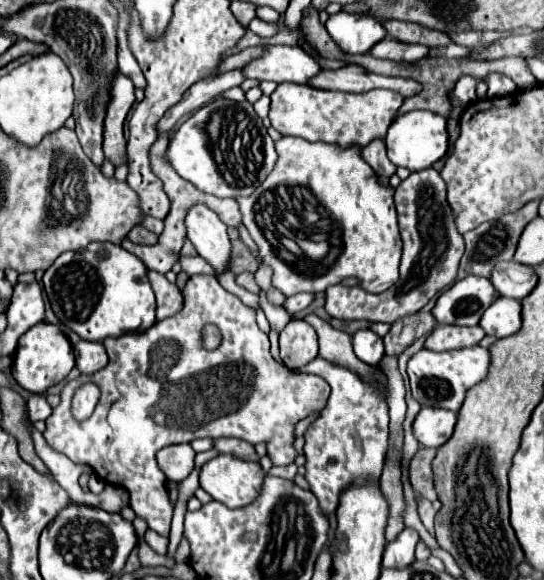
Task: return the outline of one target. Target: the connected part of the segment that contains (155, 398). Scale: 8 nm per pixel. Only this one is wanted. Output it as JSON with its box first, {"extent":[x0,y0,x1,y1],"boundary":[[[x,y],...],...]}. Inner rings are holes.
{"extent":[43,275,329,537],"boundary":[[[191,275],[185,285],[183,299],[183,309],[177,315],[155,323],[151,329],[105,339],[103,345],[109,355],[107,367],[95,375],[81,375],[63,387],[61,403],[45,421],[47,429],[43,433],[51,449],[67,455],[73,463],[89,465],[105,483],[127,489],[131,497],[129,507],[135,515],[145,519],[149,529],[165,537],[169,535],[173,507],[167,497],[167,477],[157,465],[159,449],[177,443],[191,443],[201,437],[237,437],[251,445],[265,441],[267,455],[273,465],[289,465],[297,457],[297,451],[293,449],[295,425],[311,413],[321,411],[329,397],[329,385],[323,377],[289,371],[271,357],[269,337],[257,327],[253,309],[243,305],[239,297],[225,291],[213,275]],[[207,323],[217,325],[223,335],[223,341],[215,351],[207,351],[201,345],[201,329]],[[83,383],[95,383],[101,389],[101,397],[93,415],[85,421],[77,421],[71,415],[71,399]]]}

